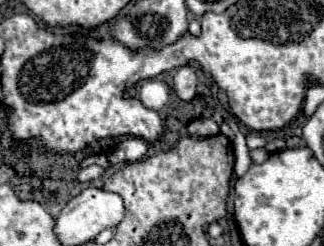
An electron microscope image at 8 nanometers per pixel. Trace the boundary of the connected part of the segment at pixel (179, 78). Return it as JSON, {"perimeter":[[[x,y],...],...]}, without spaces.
{"perimeter":[[[181,66],[173,76],[173,88],[181,100],[191,100],[197,94],[197,70],[195,66]]]}

